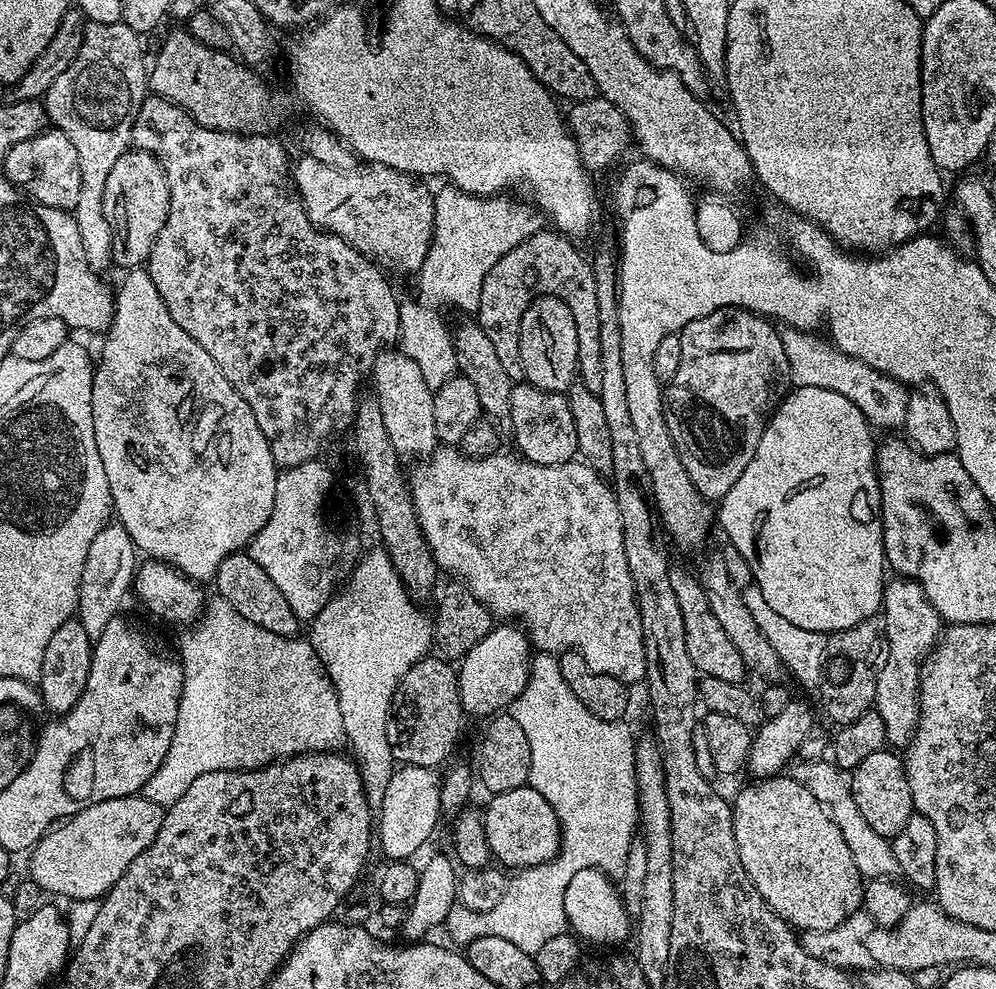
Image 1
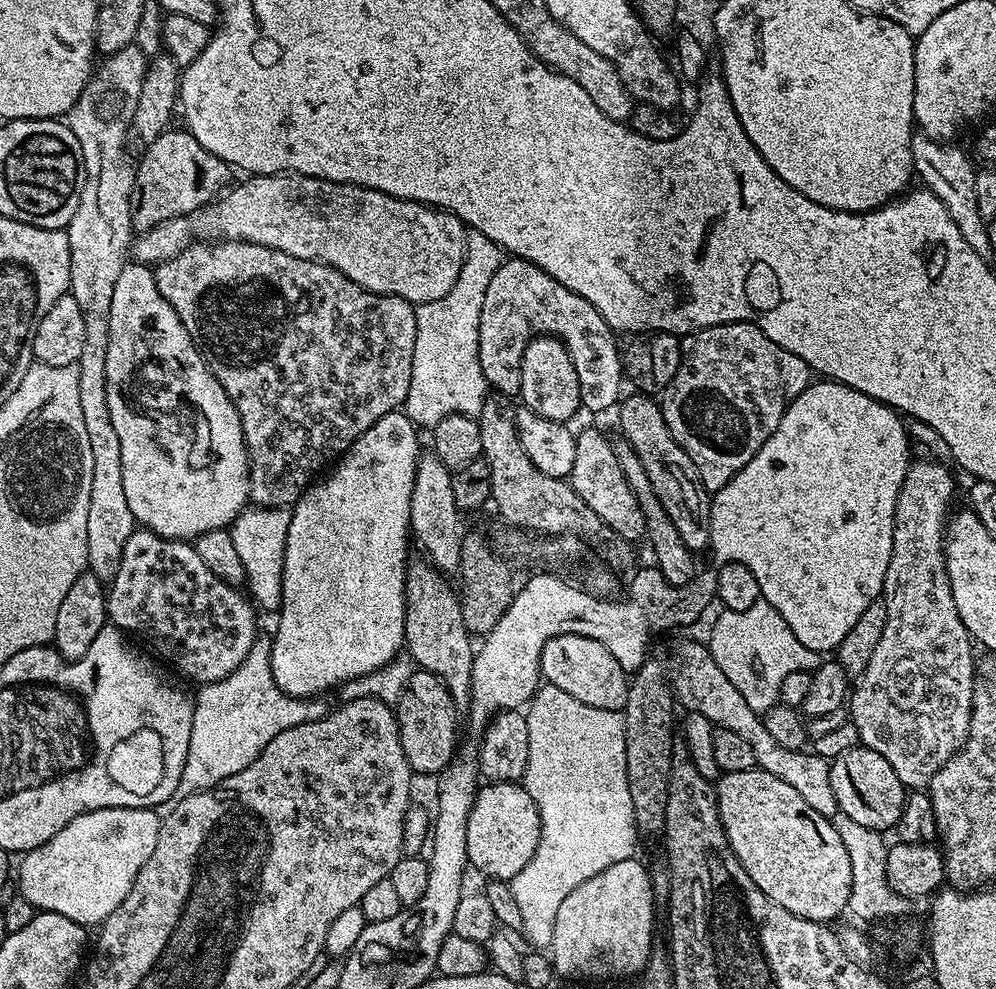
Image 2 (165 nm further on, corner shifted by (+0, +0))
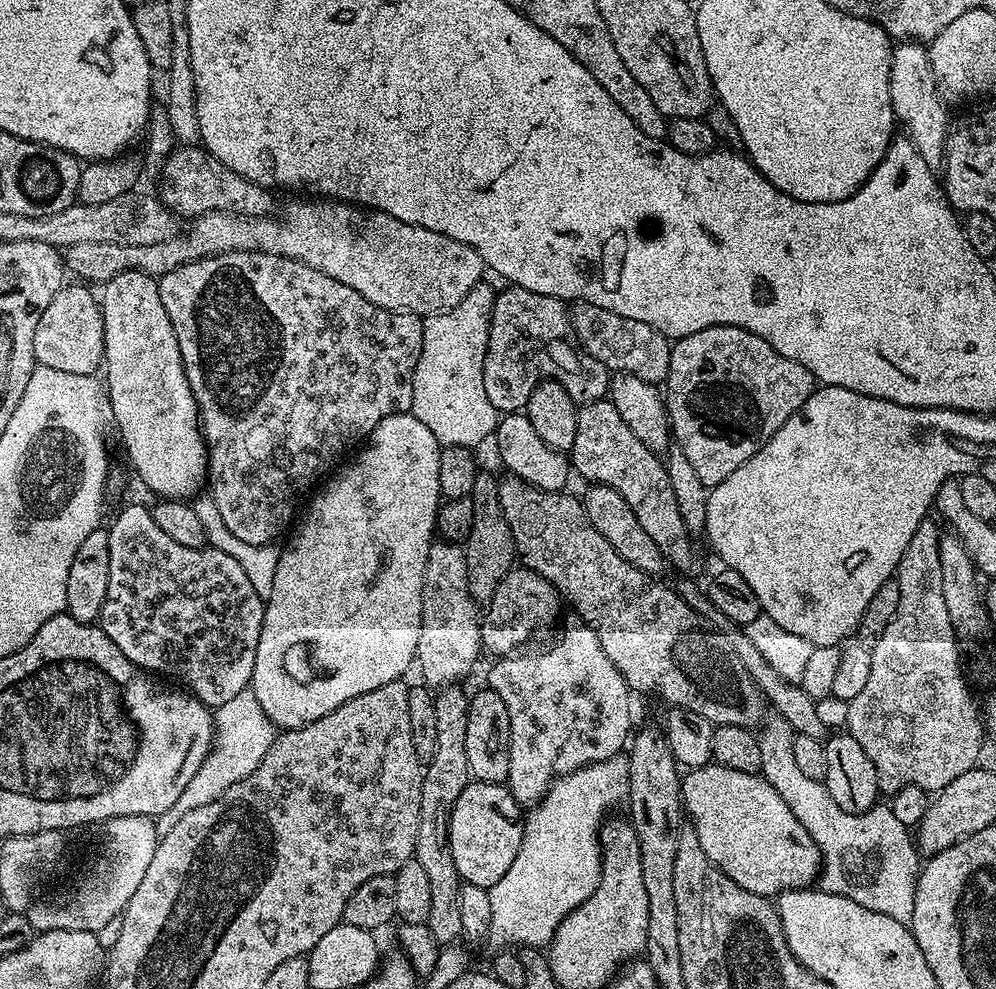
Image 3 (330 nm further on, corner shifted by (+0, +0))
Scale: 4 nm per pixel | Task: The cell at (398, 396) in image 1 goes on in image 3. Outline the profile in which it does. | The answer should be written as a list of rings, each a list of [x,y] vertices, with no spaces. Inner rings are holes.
[[[437,539],[428,550],[426,574],[422,582],[422,626],[418,634],[415,663],[420,664],[423,683],[439,690],[455,685],[472,672],[482,653],[481,613],[478,601],[470,594],[466,554],[459,544]],[[477,608],[477,612],[476,612]]]

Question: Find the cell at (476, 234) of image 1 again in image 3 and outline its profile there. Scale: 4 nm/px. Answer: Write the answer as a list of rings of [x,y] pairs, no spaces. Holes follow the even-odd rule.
[[[481,282],[454,306],[445,312],[433,312],[423,317],[422,354],[412,379],[413,416],[434,434],[441,446],[462,446],[475,449],[496,431],[498,413],[486,398],[484,359],[490,338],[490,318],[494,310],[497,289]]]

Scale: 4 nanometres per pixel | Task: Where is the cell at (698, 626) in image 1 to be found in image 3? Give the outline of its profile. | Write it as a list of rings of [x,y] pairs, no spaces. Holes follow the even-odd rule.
[[[611,399],[595,400],[583,405],[576,413],[576,421],[578,430],[574,430],[574,446],[570,453],[570,464],[575,475],[577,472],[582,479],[588,480],[584,482],[605,484],[618,490],[618,494],[622,494],[622,498],[626,498],[626,502],[630,502],[630,510],[634,510],[634,518],[638,518],[642,530],[646,530],[646,534],[650,534],[650,538],[654,538],[654,546],[658,546],[665,561],[671,567],[672,564],[676,568],[686,567],[692,560],[694,540],[689,535],[686,524],[682,522],[682,514],[678,510],[678,498],[674,498],[674,490],[670,490],[670,478],[664,469],[664,460],[657,453],[650,451],[646,442],[641,442],[630,431],[630,426],[626,426],[626,422],[622,422],[622,414],[618,414],[618,410],[614,410]]]

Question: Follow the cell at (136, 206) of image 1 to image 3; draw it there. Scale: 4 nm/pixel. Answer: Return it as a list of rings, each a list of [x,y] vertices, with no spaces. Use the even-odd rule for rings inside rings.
[[[176,146],[173,149],[162,166],[158,196],[177,214],[234,212],[242,216],[266,216],[273,211],[273,193],[269,189],[242,178],[242,174],[234,174],[230,166],[222,166],[222,162],[203,146]]]

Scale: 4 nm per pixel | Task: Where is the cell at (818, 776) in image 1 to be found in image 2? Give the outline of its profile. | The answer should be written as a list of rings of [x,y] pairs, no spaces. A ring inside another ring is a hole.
[[[684,644],[680,648],[680,665],[670,672],[670,687],[675,699],[688,712],[702,714],[702,718],[710,718],[710,722],[718,728],[734,730],[734,734],[746,738],[750,746],[754,749],[756,767],[774,774],[774,778],[782,778],[782,782],[794,786],[798,794],[818,814],[829,818],[837,815],[836,799],[834,798],[834,786],[830,786],[830,763],[827,759],[817,756],[812,750],[799,752],[798,750],[786,750],[786,746],[778,746],[774,742],[774,737],[770,735],[770,730],[766,730],[763,719],[750,706],[746,706],[746,698],[722,674],[722,666],[714,662],[714,658],[709,654],[707,647],[700,644]]]

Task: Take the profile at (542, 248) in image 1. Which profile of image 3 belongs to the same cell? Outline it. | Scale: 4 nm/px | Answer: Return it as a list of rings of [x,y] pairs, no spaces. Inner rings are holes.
[[[508,286],[505,289],[505,292],[501,291],[497,295],[494,302],[494,310],[490,318],[490,338],[484,359],[486,398],[490,398],[497,413],[519,412],[525,407],[530,391],[528,376],[557,380],[566,390],[566,394],[570,394],[570,398],[577,406],[605,399],[608,396],[610,373],[606,366],[602,366],[602,362],[598,362],[593,356],[585,356],[580,345],[577,344],[576,338],[572,334],[569,305],[553,296],[534,294],[534,290],[515,286]]]

